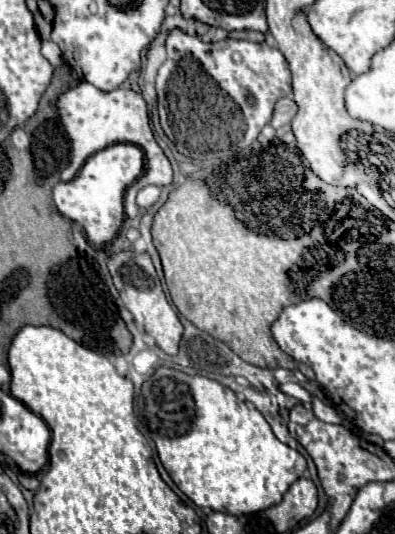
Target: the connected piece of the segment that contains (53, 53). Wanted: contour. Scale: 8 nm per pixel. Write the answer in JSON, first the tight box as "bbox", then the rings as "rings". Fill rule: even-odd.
{"bbox":[41,40,61,66],"rings":[[[43,40],[43,48],[41,48],[41,52],[43,52],[43,56],[45,56],[53,66],[59,66],[59,64],[61,64],[61,52],[59,52],[59,48],[57,48],[55,42],[51,42],[51,40]]]}

